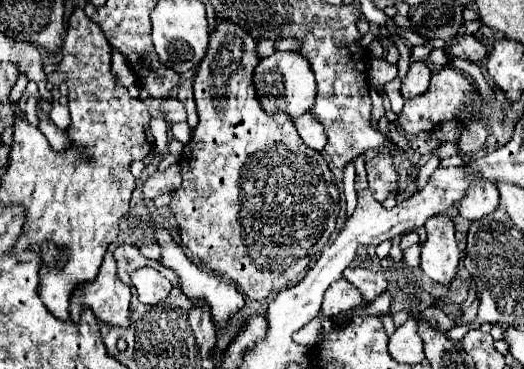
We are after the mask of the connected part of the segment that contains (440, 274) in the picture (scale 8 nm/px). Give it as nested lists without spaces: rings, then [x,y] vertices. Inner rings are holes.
[[[436,215],[424,225],[426,241],[422,245],[422,271],[440,285],[450,285],[458,271],[460,251],[454,239],[454,223],[446,215]]]

